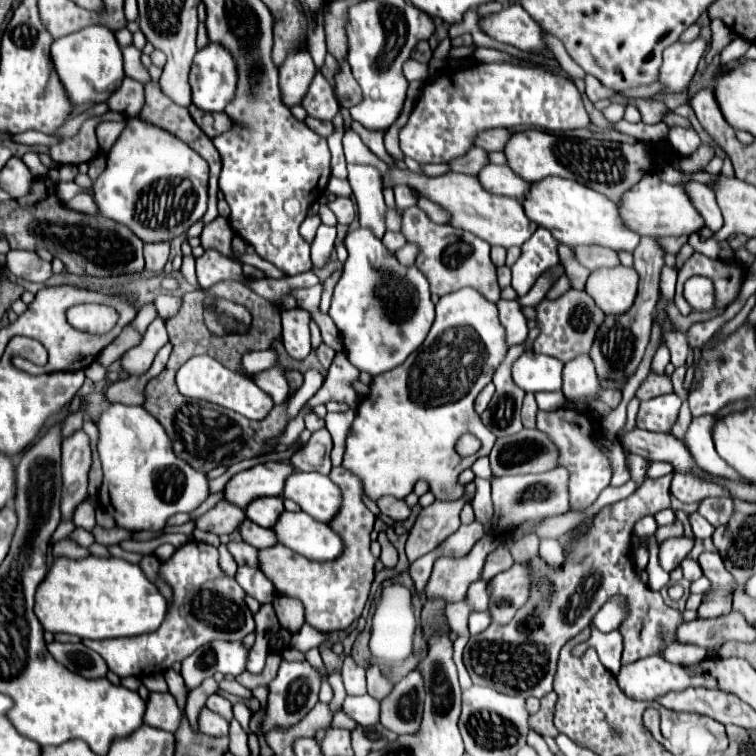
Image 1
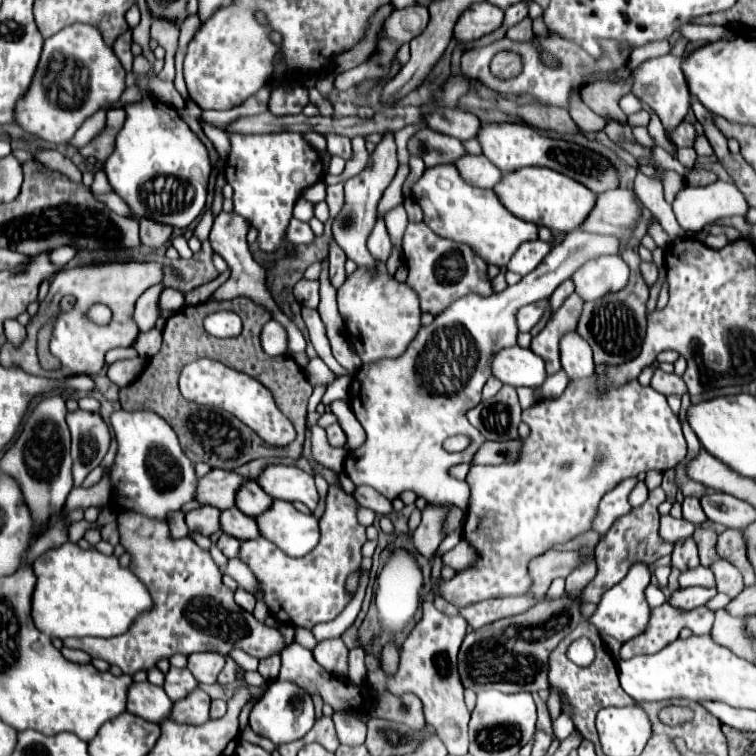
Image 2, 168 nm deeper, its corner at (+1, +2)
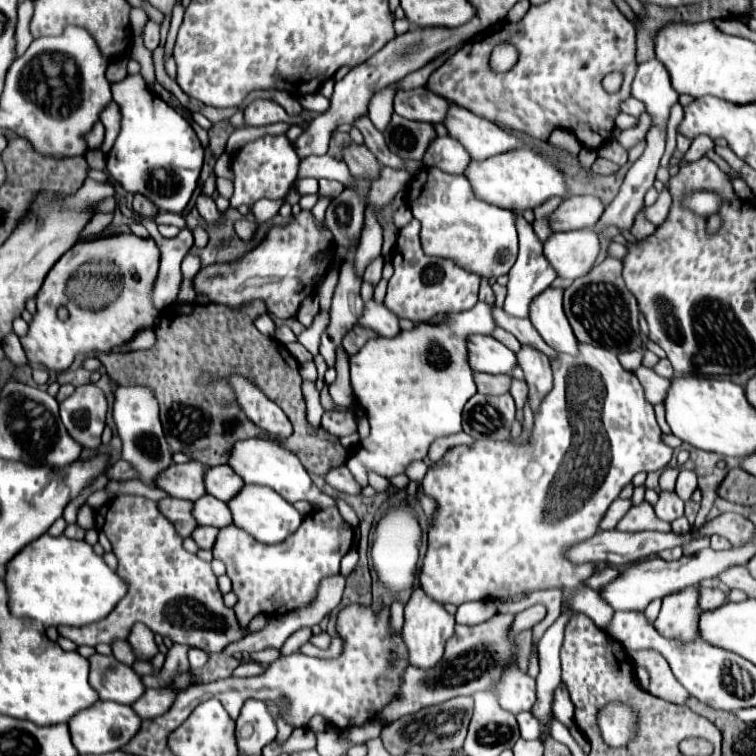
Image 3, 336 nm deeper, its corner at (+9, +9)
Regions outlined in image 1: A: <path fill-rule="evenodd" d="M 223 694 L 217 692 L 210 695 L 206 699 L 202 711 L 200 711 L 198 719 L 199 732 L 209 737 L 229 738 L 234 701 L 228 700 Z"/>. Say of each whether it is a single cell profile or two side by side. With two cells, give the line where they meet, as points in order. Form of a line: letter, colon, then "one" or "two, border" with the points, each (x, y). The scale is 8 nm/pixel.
A: two, border (205, 706), (217, 713), (229, 720)

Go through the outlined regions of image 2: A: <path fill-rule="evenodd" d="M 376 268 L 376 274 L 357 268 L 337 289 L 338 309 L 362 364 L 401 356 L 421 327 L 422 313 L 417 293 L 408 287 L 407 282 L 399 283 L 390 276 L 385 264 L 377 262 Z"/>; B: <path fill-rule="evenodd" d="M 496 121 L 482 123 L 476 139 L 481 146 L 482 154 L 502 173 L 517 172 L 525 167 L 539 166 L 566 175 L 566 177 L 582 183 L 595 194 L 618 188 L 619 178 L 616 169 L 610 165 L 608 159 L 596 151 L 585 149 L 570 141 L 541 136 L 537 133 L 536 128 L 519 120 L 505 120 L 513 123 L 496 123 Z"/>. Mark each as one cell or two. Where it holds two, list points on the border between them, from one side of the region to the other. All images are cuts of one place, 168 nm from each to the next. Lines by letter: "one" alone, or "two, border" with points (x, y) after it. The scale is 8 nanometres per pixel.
A: one
B: one

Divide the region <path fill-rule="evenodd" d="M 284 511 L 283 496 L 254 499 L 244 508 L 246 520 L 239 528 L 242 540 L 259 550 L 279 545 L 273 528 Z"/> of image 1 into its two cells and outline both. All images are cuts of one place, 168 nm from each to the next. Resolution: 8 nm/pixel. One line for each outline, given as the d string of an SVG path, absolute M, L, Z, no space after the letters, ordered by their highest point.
M283 496L254 499L244 508L248 520L266 529L273 529L284 511Z
M247 518L244 523L240 525L239 532L243 541L259 550L269 549L270 547L279 545L273 529L259 527L259 525L256 525L256 523L253 523L253 521Z

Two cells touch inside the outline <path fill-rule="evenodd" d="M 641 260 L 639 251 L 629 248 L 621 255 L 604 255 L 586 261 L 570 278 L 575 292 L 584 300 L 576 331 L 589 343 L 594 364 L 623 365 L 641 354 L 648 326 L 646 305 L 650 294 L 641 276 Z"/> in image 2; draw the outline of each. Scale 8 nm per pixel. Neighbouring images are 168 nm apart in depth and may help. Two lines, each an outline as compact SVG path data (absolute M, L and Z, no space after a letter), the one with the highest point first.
M627 249L621 253L621 258L629 267L629 280L624 289L596 300L584 301L580 320L576 327L579 335L589 343L594 358L594 364L606 363L609 366L623 365L641 354L646 337L648 318L646 305L650 288L643 280L640 272L640 258L637 249Z
M620 254L604 255L586 261L573 273L570 281L581 300L591 301L624 289L628 284L629 272Z

